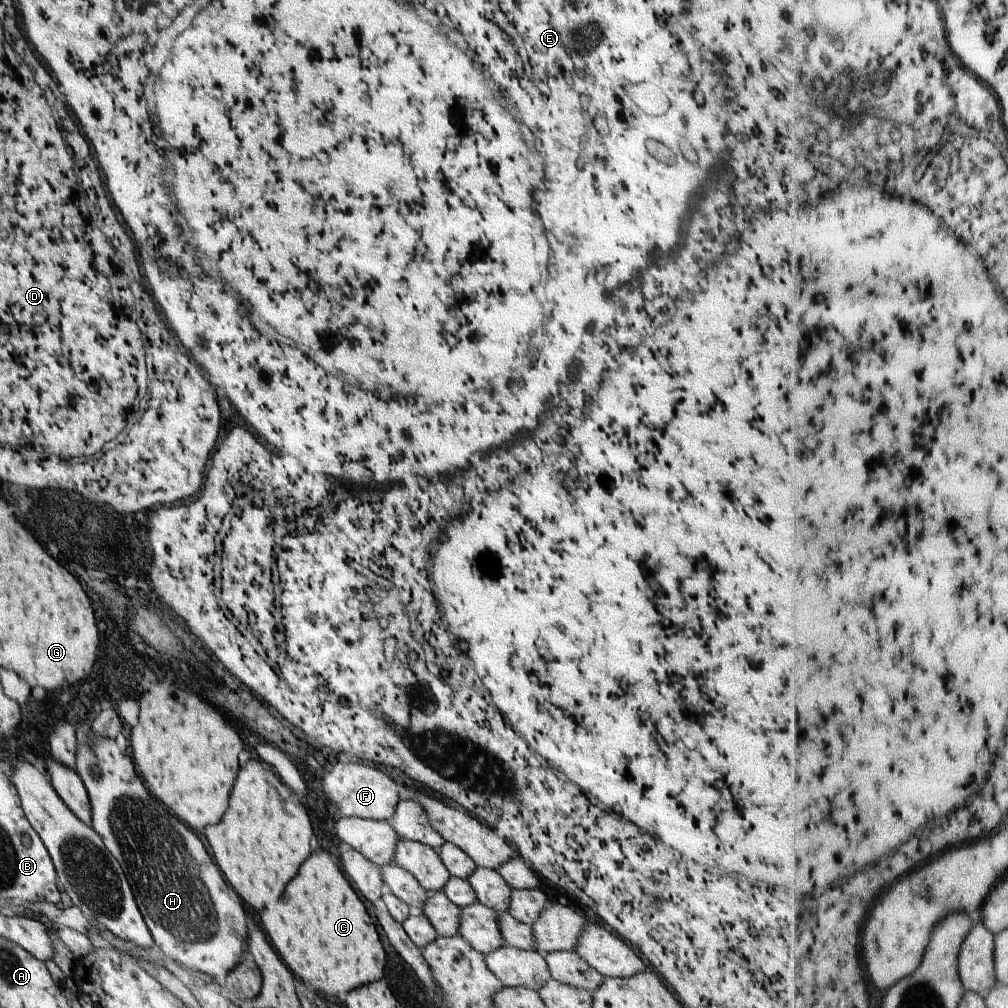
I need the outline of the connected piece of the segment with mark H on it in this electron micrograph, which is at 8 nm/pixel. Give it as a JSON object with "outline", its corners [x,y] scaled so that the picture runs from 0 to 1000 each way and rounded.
{"outline":[[[83,716],[75,718],[74,724],[77,730],[75,766],[81,772],[91,798],[90,821],[101,831],[105,842],[119,857],[153,936],[164,948],[173,951],[181,960],[209,971],[215,979],[221,978],[228,962],[232,962],[238,956],[238,949],[246,940],[245,931],[249,915],[242,905],[241,895],[238,895],[233,884],[230,885],[230,881],[224,877],[220,865],[214,859],[212,859],[212,887],[208,887],[210,881],[202,879],[198,859],[188,849],[183,831],[177,823],[177,813],[169,810],[169,806],[157,792],[148,788],[142,775],[135,768],[128,745],[123,747],[117,742],[114,734],[93,728],[91,722]]]}

